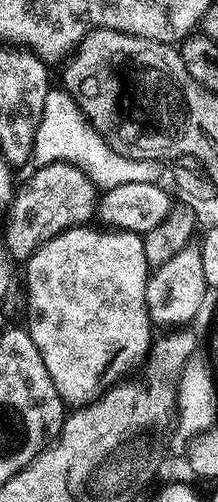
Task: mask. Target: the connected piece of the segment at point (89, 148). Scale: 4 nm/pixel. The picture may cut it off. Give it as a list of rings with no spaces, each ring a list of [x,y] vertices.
[[[63,89],[49,90],[46,105],[42,109],[42,121],[34,137],[31,162],[36,167],[45,167],[51,163],[74,165],[82,169],[82,173],[86,173],[86,177],[90,177],[90,181],[98,189],[134,185],[134,181],[160,183],[162,179],[161,160],[122,157],[122,153],[110,149],[104,136],[96,132],[94,125],[82,113],[82,109],[76,103],[76,96]]]

